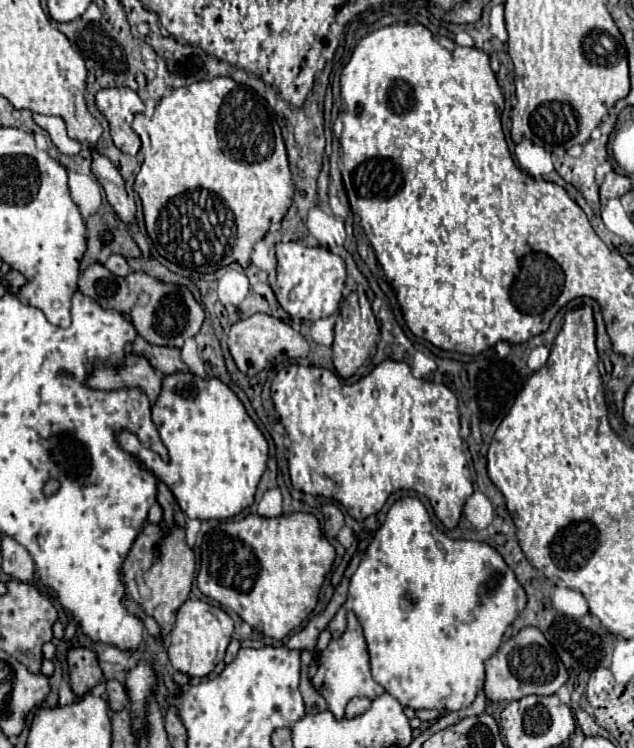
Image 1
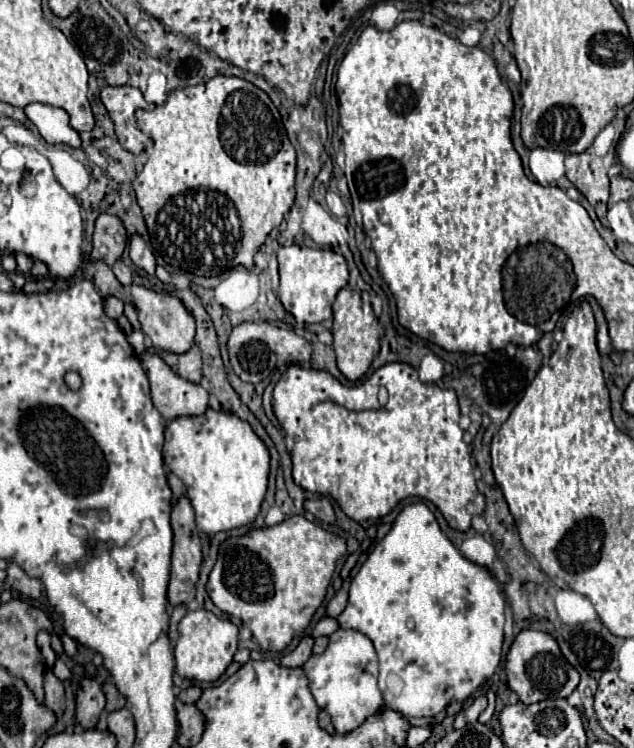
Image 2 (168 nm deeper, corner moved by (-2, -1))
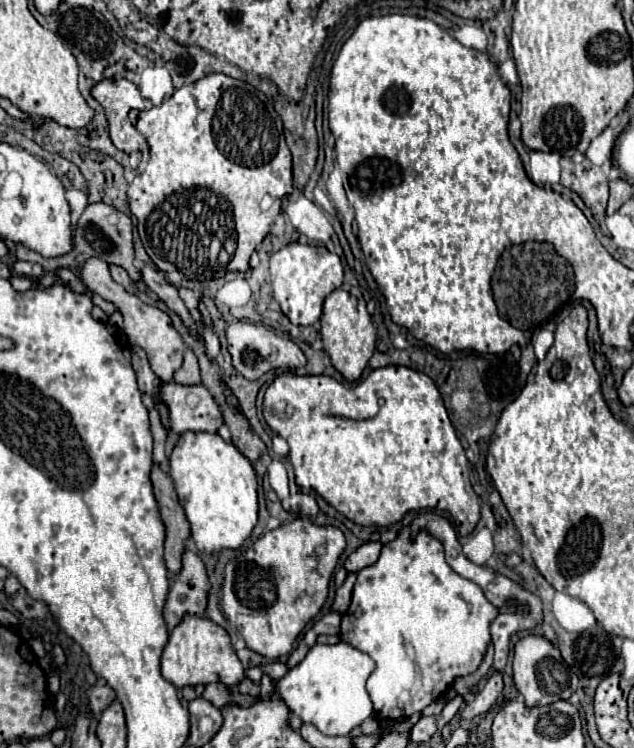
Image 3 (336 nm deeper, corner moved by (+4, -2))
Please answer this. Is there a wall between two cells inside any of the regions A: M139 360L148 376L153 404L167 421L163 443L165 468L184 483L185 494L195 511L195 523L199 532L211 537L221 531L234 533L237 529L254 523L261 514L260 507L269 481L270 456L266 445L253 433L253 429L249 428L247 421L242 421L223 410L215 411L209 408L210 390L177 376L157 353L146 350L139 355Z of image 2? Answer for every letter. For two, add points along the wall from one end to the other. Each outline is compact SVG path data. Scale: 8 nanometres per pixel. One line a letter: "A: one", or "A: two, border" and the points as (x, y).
A: two, border (208, 407), (202, 414), (178, 416), (174, 420), (167, 422)

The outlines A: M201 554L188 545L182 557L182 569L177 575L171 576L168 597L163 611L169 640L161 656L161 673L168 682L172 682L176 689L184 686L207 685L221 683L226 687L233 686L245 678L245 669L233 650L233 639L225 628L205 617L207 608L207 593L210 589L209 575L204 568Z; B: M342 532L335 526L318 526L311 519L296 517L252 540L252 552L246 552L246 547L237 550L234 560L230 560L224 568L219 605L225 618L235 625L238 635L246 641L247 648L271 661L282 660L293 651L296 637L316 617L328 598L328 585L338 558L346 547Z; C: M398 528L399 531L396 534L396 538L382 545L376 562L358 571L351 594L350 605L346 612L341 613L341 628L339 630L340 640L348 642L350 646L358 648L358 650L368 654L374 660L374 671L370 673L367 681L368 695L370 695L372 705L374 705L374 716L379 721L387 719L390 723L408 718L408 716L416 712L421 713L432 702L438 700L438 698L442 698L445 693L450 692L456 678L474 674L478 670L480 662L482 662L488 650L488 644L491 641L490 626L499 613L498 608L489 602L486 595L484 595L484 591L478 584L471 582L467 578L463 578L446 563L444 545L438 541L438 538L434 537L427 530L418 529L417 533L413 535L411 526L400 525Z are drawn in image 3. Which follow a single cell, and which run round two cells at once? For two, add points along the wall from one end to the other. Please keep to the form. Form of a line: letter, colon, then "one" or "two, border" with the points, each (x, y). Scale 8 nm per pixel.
A: two, border (204, 617), (187, 613), (170, 631)
B: one
C: one

